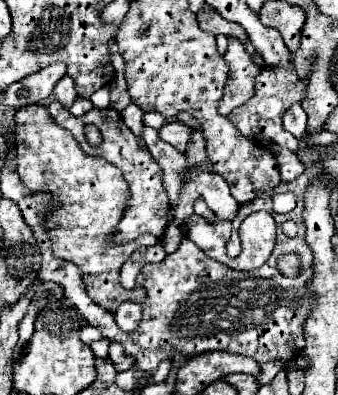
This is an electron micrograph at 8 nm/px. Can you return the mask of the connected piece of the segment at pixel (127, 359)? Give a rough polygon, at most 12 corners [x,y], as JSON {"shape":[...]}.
{"shape":[[118,342],[110,344],[108,356],[118,372],[134,364],[134,356]]}

